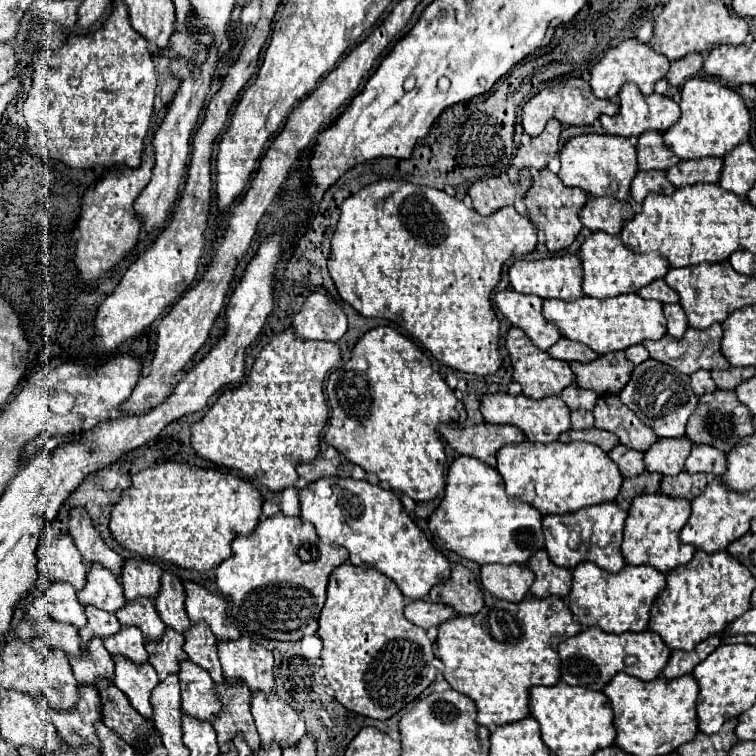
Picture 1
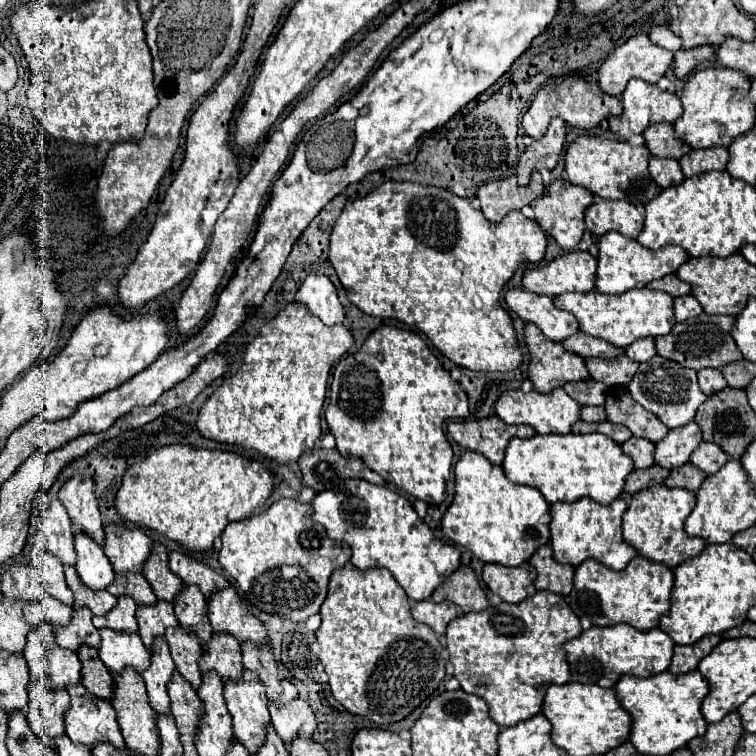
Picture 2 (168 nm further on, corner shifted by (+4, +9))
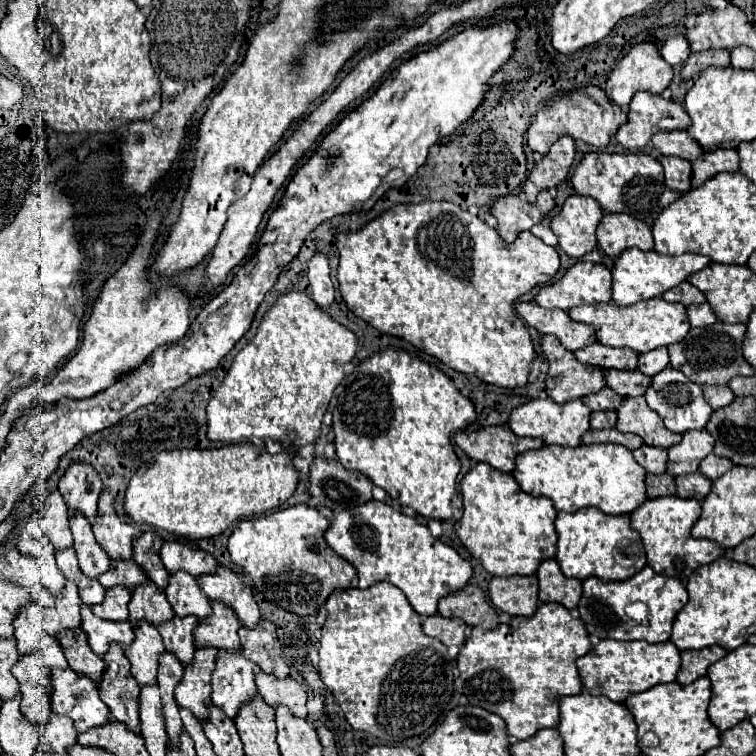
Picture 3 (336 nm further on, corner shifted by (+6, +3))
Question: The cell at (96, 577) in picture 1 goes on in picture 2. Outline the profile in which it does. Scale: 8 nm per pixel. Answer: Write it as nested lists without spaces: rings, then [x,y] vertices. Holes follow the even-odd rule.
[[[81,532],[75,534],[75,552],[77,552],[75,570],[87,588],[105,590],[115,580],[111,562],[105,556],[103,548],[91,542],[87,534],[81,534]]]

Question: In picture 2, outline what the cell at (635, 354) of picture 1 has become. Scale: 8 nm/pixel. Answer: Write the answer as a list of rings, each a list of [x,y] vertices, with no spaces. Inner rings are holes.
[[[639,338],[639,342],[633,342],[631,346],[625,348],[625,354],[631,358],[631,360],[637,360],[637,362],[647,362],[651,356],[655,356],[655,342],[651,338]]]

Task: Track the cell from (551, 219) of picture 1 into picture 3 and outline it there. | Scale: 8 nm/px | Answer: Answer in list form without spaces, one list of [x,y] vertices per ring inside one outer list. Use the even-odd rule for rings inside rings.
[[[569,196],[563,210],[553,216],[551,230],[559,240],[559,248],[571,258],[581,258],[597,248],[595,228],[603,218],[601,206],[593,198]]]

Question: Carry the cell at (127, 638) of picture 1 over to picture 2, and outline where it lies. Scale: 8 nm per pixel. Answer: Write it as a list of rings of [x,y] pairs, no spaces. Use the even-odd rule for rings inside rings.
[[[119,598],[117,606],[105,616],[93,616],[95,628],[111,628],[115,632],[137,632],[137,604],[131,598]]]

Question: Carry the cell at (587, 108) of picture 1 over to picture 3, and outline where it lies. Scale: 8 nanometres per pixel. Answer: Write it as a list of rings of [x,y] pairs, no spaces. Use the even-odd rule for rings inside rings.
[[[577,90],[577,92],[573,92],[573,98],[563,96],[559,102],[553,102],[537,112],[535,120],[531,122],[531,126],[527,130],[527,144],[533,152],[539,152],[543,156],[549,152],[549,148],[561,136],[571,136],[575,140],[583,140],[585,144],[603,148],[603,146],[611,144],[611,138],[615,136],[617,128],[621,124],[625,124],[625,120],[627,120],[627,114],[619,106],[615,106],[615,104],[601,106],[591,96],[587,96],[583,90]]]

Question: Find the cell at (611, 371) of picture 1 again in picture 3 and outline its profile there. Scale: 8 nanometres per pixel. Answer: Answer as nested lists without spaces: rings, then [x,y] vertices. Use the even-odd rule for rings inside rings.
[[[605,370],[605,380],[607,386],[623,398],[635,398],[645,394],[645,388],[649,388],[651,378],[639,370]]]

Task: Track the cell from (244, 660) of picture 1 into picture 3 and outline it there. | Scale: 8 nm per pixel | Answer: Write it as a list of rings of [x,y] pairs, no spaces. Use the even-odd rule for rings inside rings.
[[[219,566],[213,576],[201,576],[199,586],[207,594],[207,598],[231,606],[243,626],[253,628],[261,620],[259,606],[253,598],[253,586],[249,584],[249,578],[245,574],[237,574],[227,566]]]

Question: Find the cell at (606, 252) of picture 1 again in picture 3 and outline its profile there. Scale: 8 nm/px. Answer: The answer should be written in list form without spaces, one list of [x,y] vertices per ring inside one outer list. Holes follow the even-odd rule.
[[[639,248],[625,250],[613,266],[613,302],[617,306],[631,306],[641,300],[649,300],[655,296],[661,296],[669,288],[675,288],[683,280],[687,280],[691,274],[703,270],[709,266],[711,260],[701,254],[677,254],[677,256],[665,256],[657,254],[655,250],[643,252]]]

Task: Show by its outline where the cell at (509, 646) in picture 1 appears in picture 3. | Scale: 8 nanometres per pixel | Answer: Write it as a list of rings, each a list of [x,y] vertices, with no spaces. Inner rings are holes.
[[[549,602],[541,604],[531,618],[515,616],[509,624],[501,624],[495,630],[473,628],[457,656],[457,666],[463,684],[467,684],[465,696],[471,700],[471,704],[499,714],[507,722],[507,734],[517,740],[525,740],[541,728],[555,728],[559,724],[559,700],[583,690],[575,660],[585,656],[591,648],[593,646],[585,624],[581,624],[579,618],[573,618],[565,606]]]

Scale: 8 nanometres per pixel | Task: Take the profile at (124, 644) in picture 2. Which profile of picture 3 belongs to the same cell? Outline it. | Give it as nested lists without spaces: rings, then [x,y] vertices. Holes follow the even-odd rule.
[[[81,602],[81,628],[89,636],[89,644],[95,654],[105,654],[111,644],[119,646],[129,646],[133,642],[133,630],[131,622],[123,624],[109,624],[109,620],[101,620],[93,616],[91,608]]]

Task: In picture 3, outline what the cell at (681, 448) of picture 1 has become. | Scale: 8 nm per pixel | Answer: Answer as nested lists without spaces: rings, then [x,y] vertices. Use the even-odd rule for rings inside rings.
[[[689,430],[683,434],[683,440],[669,448],[669,468],[673,476],[691,474],[699,470],[699,464],[705,456],[713,452],[713,436],[707,430]]]

